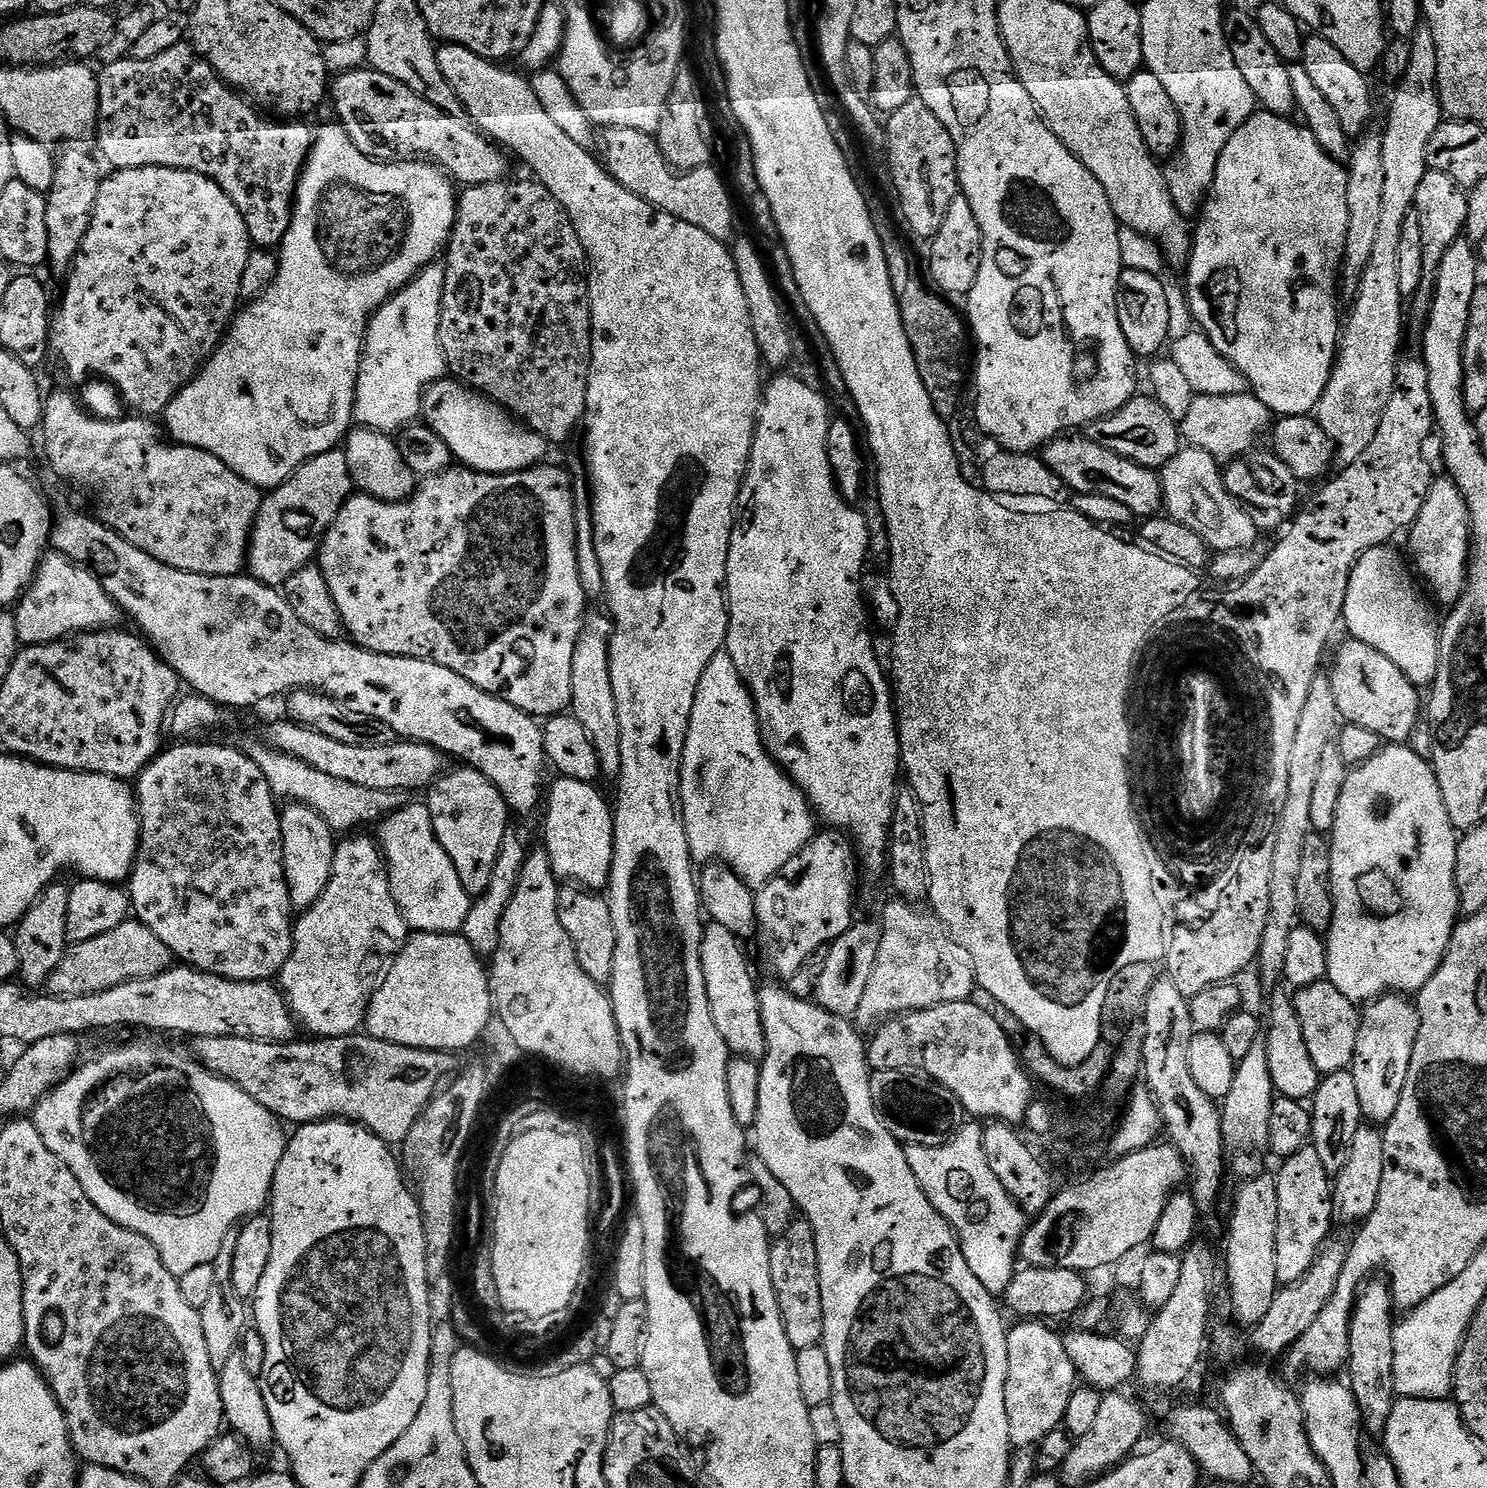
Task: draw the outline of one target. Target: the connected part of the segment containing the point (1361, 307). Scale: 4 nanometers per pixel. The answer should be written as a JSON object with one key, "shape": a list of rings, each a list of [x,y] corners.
{"shape":[[[1420,26],[1410,38],[1410,62],[1407,63],[1403,76],[1395,81],[1396,89],[1393,90],[1392,101],[1388,104],[1388,121],[1382,124],[1382,171],[1386,177],[1386,187],[1382,189],[1382,214],[1378,221],[1374,250],[1370,253],[1370,262],[1366,262],[1366,270],[1360,279],[1360,288],[1351,301],[1353,304],[1348,316],[1346,312],[1332,373],[1322,398],[1316,403],[1314,413],[1322,430],[1336,445],[1339,459],[1344,459],[1345,465],[1354,463],[1362,454],[1362,450],[1370,446],[1370,438],[1374,438],[1378,422],[1382,422],[1386,402],[1390,402],[1390,394],[1394,390],[1396,365],[1402,356],[1400,343],[1404,340],[1404,316],[1406,320],[1406,298],[1400,293],[1398,286],[1398,245],[1402,240],[1402,226],[1416,203],[1418,182],[1422,182],[1425,172],[1429,171],[1426,142],[1430,142],[1430,134],[1434,134],[1434,130],[1438,130],[1442,122],[1437,78],[1438,46],[1434,46],[1432,31],[1427,26]]]}

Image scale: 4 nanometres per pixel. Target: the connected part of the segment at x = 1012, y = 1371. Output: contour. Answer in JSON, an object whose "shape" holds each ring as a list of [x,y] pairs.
{"shape":[[[1020,1322],[1017,1328],[1009,1327],[1008,1334],[1008,1373],[1006,1374],[1006,1418],[1010,1422],[1010,1438],[1013,1445],[1035,1444],[1043,1440],[1055,1428],[1064,1424],[1067,1403],[1078,1387],[1078,1373],[1074,1362],[1070,1362],[1068,1345],[1059,1340],[1044,1322]]]}

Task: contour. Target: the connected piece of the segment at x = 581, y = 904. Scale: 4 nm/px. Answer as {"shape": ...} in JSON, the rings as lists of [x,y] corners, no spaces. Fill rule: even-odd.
{"shape":[[[568,882],[561,887],[558,894],[558,918],[562,922],[562,930],[570,934],[570,942],[578,954],[578,966],[586,970],[586,975],[595,984],[611,985],[614,974],[614,922],[610,914],[610,906],[603,895],[595,891]]]}

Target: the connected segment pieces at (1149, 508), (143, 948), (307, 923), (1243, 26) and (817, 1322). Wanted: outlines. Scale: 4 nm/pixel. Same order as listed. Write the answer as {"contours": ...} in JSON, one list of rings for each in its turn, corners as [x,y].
{"contours":[[[[1087,435],[1057,436],[1044,445],[1042,459],[1044,465],[1054,470],[1054,474],[1058,474],[1058,478],[1062,478],[1073,493],[1108,496],[1122,502],[1122,506],[1129,508],[1136,518],[1155,516],[1164,508],[1164,491],[1157,469],[1136,464],[1116,452],[1106,450],[1098,446],[1098,442],[1090,442]]],[[[129,918],[122,922],[122,926],[114,926],[114,930],[107,934],[98,934],[98,938],[90,938],[81,944],[71,945],[65,952],[62,962],[58,962],[54,974],[48,979],[46,988],[53,996],[81,996],[87,992],[101,992],[124,984],[128,980],[143,980],[146,976],[157,976],[169,967],[173,960],[172,951],[162,946],[162,942],[158,942],[154,930],[150,930],[135,918]]],[[[352,834],[336,845],[336,857],[326,890],[314,906],[299,913],[292,930],[292,949],[278,982],[296,1023],[309,1037],[350,1036],[359,1033],[368,1019],[368,1004],[386,965],[410,935],[398,902],[390,890],[388,866],[379,843],[364,834]]],[[[1249,12],[1224,13],[1224,33],[1230,46],[1230,54],[1234,54],[1234,62],[1238,62],[1238,70],[1242,70],[1242,78],[1250,86],[1256,96],[1256,103],[1265,112],[1273,112],[1275,116],[1291,117],[1296,112],[1294,90],[1290,87],[1288,64],[1266,42],[1266,34],[1262,34],[1262,26],[1258,26],[1255,15]]],[[[803,1218],[793,1219],[792,1225],[771,1241],[770,1278],[774,1282],[774,1294],[778,1310],[784,1319],[786,1338],[797,1350],[820,1344],[824,1338],[822,1314],[822,1290],[820,1289],[820,1263],[814,1230]]]]}

